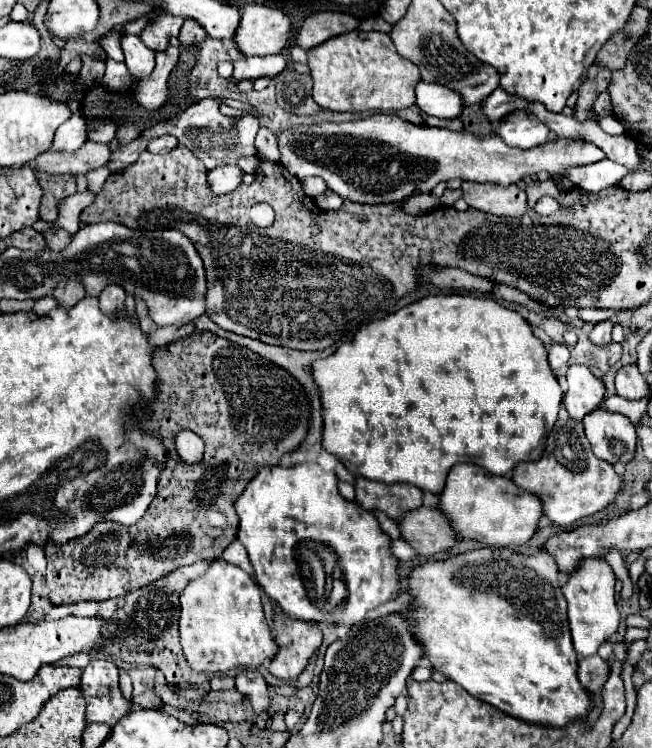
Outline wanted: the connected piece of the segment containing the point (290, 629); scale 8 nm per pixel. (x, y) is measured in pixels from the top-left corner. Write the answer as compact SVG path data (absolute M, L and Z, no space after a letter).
M275 610L275 642L279 644L279 654L269 664L269 672L279 680L295 680L307 666L309 658L321 646L321 630L313 622L299 622L283 614L283 610Z

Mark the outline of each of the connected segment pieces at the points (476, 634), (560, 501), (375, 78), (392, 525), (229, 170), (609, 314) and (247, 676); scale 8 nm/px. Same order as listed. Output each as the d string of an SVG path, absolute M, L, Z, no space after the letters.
M481 548L467 554L459 554L457 558L449 560L427 560L421 562L409 576L409 592L415 596L415 602L411 604L407 616L411 620L413 632L423 642L423 648L427 650L427 658L431 660L433 668L443 672L449 680L463 686L471 696L499 708L501 712L507 712L509 716L515 716L525 722L533 722L539 726L567 726L569 722L575 722L575 718L585 718L591 712L591 696L589 690L581 686L577 678L577 654L571 642L569 634L569 622L567 622L567 604L561 594L559 586L559 574L555 574L555 562L547 558L547 554L539 552L537 556L519 556L511 550L497 550L497 548Z
M575 420L557 422L547 438L545 454L539 462L521 462L513 470L513 480L519 488L531 490L543 498L545 516L555 526L571 526L573 522L587 518L599 510L605 510L615 502L617 494L623 490L623 478L605 460L599 460L583 432L583 424Z
M361 32L335 36L309 52L313 76L313 100L333 112L395 112L415 104L415 86L419 84L419 66L401 58L393 40L385 32Z
M378 510L372 511L372 513L376 516L383 532L387 533L391 539L402 539L397 521L391 520L385 513Z
M221 166L221 168L215 168L213 172L207 174L209 188L215 194L233 192L241 184L241 178L243 178L243 170L237 166Z
M585 308L585 310L579 310L579 318L583 322L603 322L603 320L609 320L615 316L615 310L595 310L595 308Z
M245 670L235 678L235 690L249 698L255 714L267 714L271 708L269 688L257 670Z

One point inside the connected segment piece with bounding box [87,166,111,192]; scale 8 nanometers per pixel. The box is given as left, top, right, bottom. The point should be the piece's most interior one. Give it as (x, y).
(96, 178)

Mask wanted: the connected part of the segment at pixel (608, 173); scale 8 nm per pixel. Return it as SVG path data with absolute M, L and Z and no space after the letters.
M605 158L605 160L593 162L593 164L567 168L563 172L563 178L571 180L575 188L581 188L581 190L587 190L587 192L599 192L603 188L615 186L629 172L633 172L633 170L623 166L623 164L617 164L617 162L609 160L609 158Z

